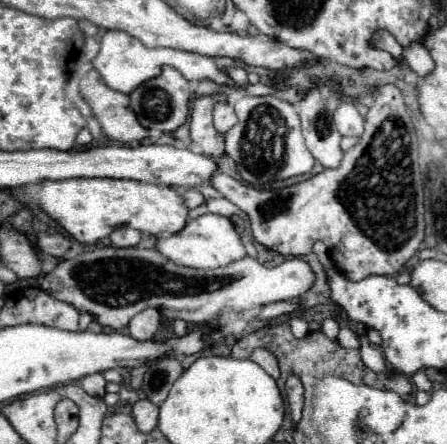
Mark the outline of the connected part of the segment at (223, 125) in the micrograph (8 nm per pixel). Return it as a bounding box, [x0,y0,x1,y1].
[213,103,237,135]

